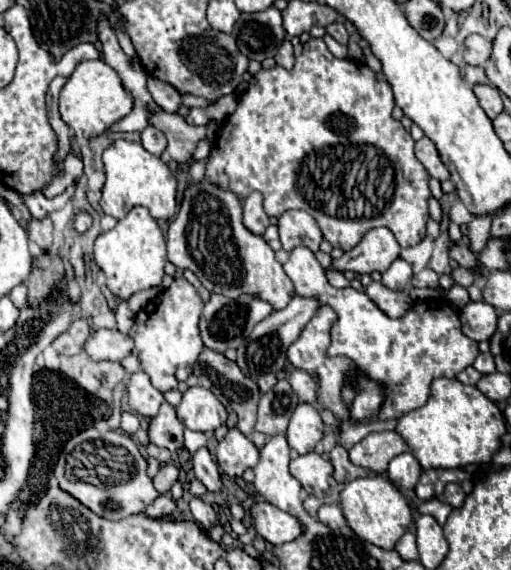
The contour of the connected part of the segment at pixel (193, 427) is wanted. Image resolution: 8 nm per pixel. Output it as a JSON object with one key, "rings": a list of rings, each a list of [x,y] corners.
{"rings":[[[190,387],[176,407],[178,419],[190,431],[214,431],[226,423],[226,407],[216,399],[210,389]]]}

